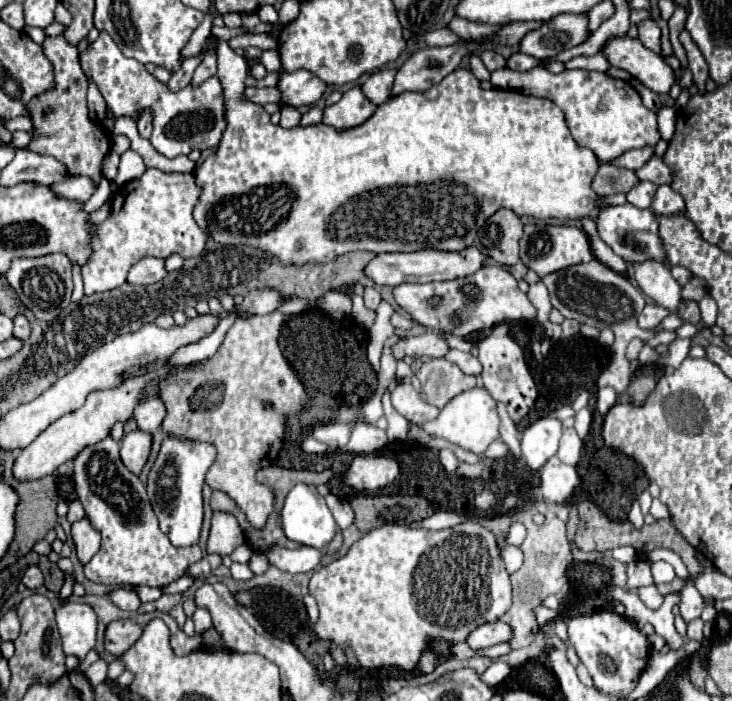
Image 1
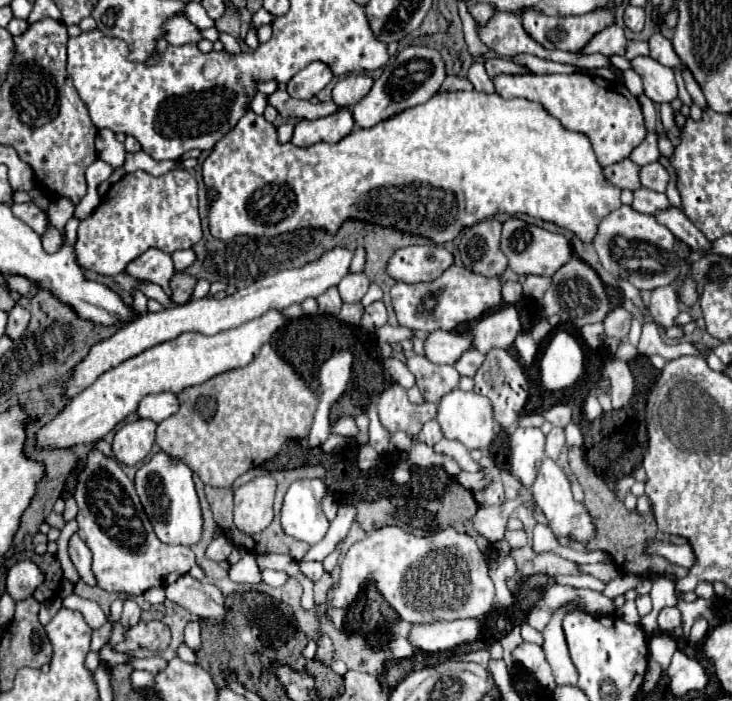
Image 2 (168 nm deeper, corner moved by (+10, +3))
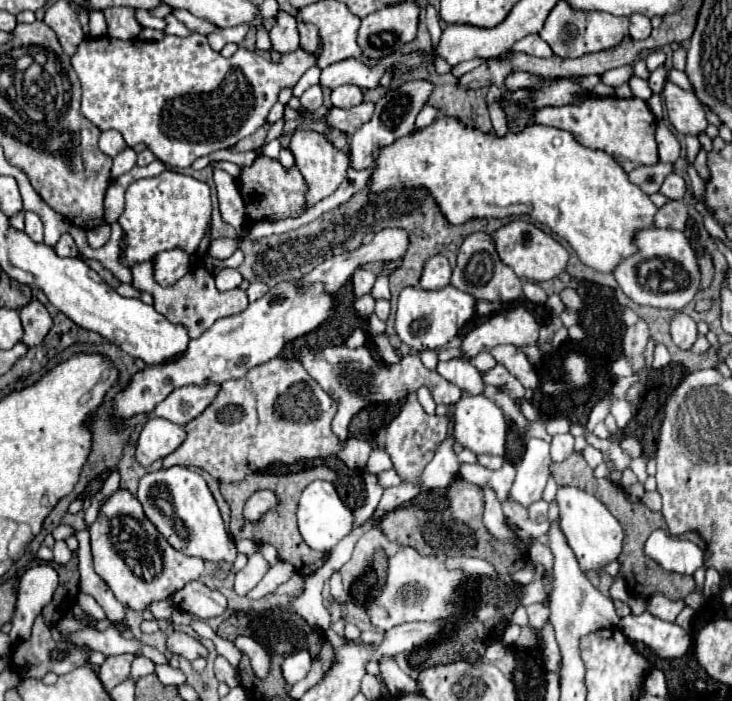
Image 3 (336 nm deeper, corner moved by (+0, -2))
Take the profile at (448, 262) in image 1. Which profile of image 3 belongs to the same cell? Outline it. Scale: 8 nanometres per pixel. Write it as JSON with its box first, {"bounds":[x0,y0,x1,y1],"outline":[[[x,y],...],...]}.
{"bounds":[419,254,451,290],"outline":[[[441,254],[431,256],[425,262],[419,286],[425,290],[441,290],[451,282],[451,266],[447,262],[447,258],[443,258]]]}

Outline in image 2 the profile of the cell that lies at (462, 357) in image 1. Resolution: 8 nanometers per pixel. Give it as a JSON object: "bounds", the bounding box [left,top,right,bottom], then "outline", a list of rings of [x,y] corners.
{"bounds":[455,349,485,377],"outline":[[[471,349],[469,353],[465,353],[465,355],[455,363],[455,369],[459,371],[459,375],[475,377],[475,371],[481,367],[483,361],[485,361],[485,355],[479,353],[477,349]]]}

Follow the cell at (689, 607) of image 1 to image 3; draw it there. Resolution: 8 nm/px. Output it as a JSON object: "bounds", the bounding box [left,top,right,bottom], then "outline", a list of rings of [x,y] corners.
{"bounds":[619,612,691,658],"outline":[[[643,612],[641,616],[625,616],[619,628],[631,642],[643,642],[655,650],[661,658],[679,658],[687,652],[691,644],[691,634],[675,622],[665,622],[661,618]]]}

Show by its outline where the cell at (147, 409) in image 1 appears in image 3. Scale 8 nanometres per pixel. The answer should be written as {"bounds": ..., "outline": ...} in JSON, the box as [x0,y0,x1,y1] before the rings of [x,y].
{"bounds":[153,384,219,424],"outline":[[[209,384],[205,388],[199,386],[181,386],[173,390],[159,406],[155,406],[153,414],[167,418],[175,424],[187,424],[189,420],[197,418],[215,398],[219,386]]]}

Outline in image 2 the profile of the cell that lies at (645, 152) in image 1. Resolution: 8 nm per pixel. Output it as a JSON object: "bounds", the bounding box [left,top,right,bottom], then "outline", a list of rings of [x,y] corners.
{"bounds":[631,131,661,165],"outline":[[[653,131],[653,133],[647,133],[645,141],[631,153],[631,159],[637,161],[637,165],[647,165],[647,163],[653,163],[653,161],[659,161],[661,157],[661,151],[657,147],[657,139],[659,135]]]}

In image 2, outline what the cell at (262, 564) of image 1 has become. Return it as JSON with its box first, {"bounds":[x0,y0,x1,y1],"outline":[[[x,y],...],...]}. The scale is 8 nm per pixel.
{"bounds":[261,569,289,587],"outline":[[[265,569],[261,575],[263,575],[263,581],[267,585],[271,585],[271,587],[281,587],[289,579],[287,573],[283,573],[283,571],[271,571],[271,569]]]}

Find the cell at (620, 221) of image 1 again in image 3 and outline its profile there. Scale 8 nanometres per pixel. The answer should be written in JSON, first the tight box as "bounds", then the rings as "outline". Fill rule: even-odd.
{"bounds":[613,226,699,310],"outline":[[[653,226],[647,230],[635,232],[635,246],[637,246],[637,252],[631,258],[625,258],[623,262],[619,262],[619,266],[613,270],[613,276],[615,276],[617,284],[621,286],[621,290],[637,304],[683,310],[699,290],[699,266],[697,266],[695,252],[693,252],[687,236],[681,230],[667,230],[667,228]],[[645,260],[661,262],[661,270],[657,270],[657,274],[653,274],[653,278],[657,278],[657,280],[649,286],[643,286],[639,282],[639,272],[637,272],[639,264]]]}

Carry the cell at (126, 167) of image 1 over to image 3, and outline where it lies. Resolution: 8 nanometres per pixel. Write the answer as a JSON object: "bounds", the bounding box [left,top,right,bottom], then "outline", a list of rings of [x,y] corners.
{"bounds":[99,130,127,158],"outline":[[[107,130],[99,138],[99,148],[103,150],[103,154],[115,158],[119,152],[127,148],[127,142],[123,142],[123,136],[117,130]]]}

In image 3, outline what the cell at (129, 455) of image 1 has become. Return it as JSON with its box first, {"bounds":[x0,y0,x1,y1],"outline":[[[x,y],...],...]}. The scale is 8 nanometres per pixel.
{"bounds":[135,418,185,466],"outline":[[[151,418],[139,434],[135,458],[141,466],[151,466],[155,460],[163,460],[185,440],[185,428],[165,418]]]}

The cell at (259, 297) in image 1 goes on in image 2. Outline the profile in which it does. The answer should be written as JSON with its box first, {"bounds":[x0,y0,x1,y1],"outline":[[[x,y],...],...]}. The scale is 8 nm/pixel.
{"bounds":[65,247,353,397],"outline":[[[333,247],[331,251],[325,251],[317,261],[305,263],[303,267],[297,267],[297,269],[285,269],[275,275],[257,279],[253,285],[243,287],[237,293],[233,293],[221,301],[217,301],[213,297],[203,297],[203,299],[197,299],[197,301],[191,301],[191,303],[185,303],[179,307],[163,309],[161,313],[141,315],[137,321],[133,321],[133,325],[121,327],[113,337],[93,345],[89,355],[73,369],[73,375],[65,381],[65,393],[67,393],[67,397],[81,393],[107,369],[117,367],[121,361],[135,357],[137,353],[143,353],[145,349],[149,349],[153,345],[159,345],[163,341],[171,341],[173,337],[179,337],[181,333],[199,331],[205,335],[217,335],[221,331],[239,327],[251,319],[257,319],[263,313],[267,313],[269,309],[285,309],[293,303],[301,303],[307,297],[319,297],[329,287],[339,285],[339,281],[349,273],[351,259],[353,259],[353,251],[349,251],[345,247]]]}

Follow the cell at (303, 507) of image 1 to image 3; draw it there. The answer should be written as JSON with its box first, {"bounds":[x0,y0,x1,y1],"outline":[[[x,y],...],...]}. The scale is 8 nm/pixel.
{"bounds":[297,480,353,552],"outline":[[[315,480],[303,490],[301,500],[299,500],[297,518],[299,518],[299,532],[305,544],[321,552],[329,552],[331,548],[335,548],[337,542],[343,540],[351,532],[351,526],[353,526],[351,510],[341,502],[341,498],[335,492],[335,486],[325,480]]]}

